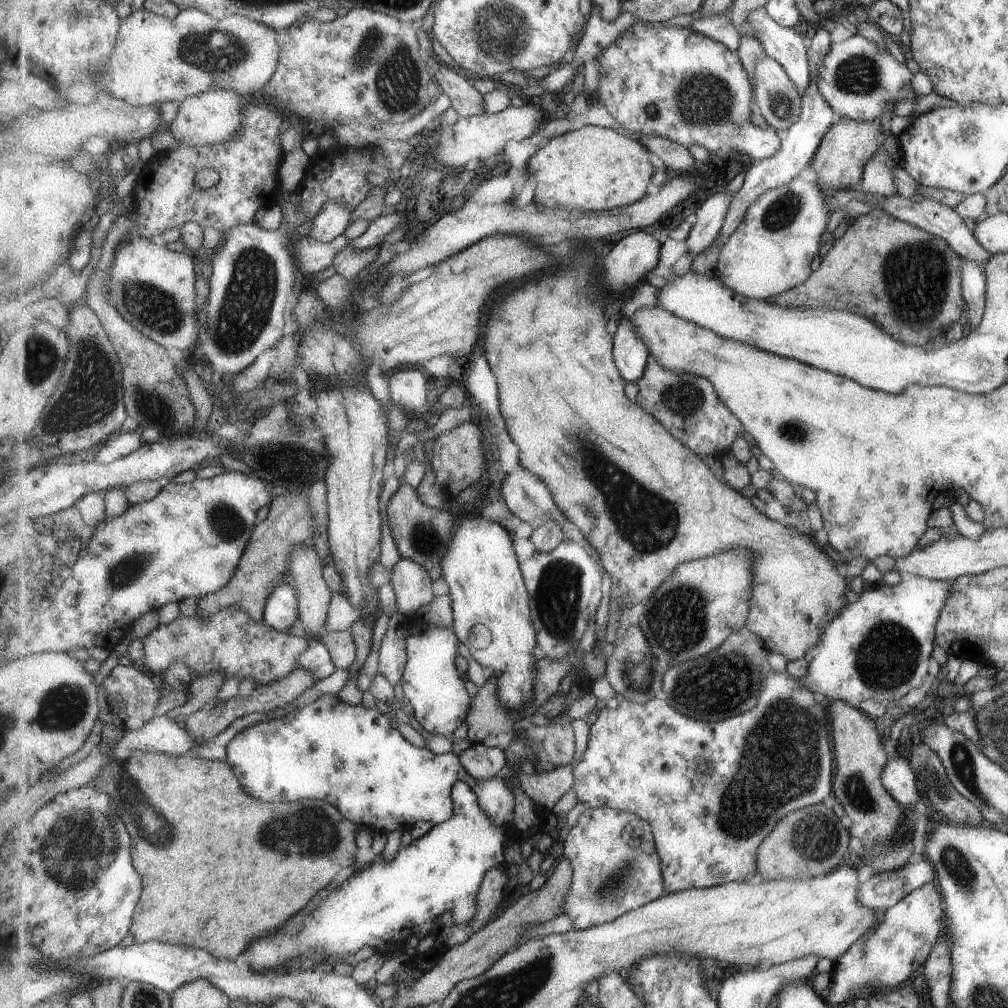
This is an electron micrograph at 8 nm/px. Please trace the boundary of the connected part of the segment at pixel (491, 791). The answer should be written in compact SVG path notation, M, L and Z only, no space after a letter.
M322 695L311 704L304 707L297 708L297 710L291 711L289 714L271 719L262 723L250 725L243 729L240 733L237 733L235 737L227 744L226 747L226 759L236 774L236 777L243 785L245 792L248 792L251 796L261 798L261 800L269 800L269 802L289 802L289 800L303 800L309 799L321 799L331 804L334 804L349 820L352 820L357 826L357 830L368 828L373 832L385 831L390 834L393 831L404 831L405 829L411 829L415 826L419 820L428 820L433 825L440 825L447 822L454 815L454 802L452 799L452 788L457 782L465 781L473 791L477 793L480 805L483 810L486 810L487 814L496 820L498 825L507 825L510 822L510 818L515 812L515 796L513 795L512 788L506 783L504 778L499 776L493 777L489 780L479 780L464 767L461 762L460 756L455 752L449 752L442 755L433 754L431 750L425 750L413 746L407 742L407 738L399 732L396 728L391 726L391 720L385 716L384 708L377 703L376 706L367 708L365 704L359 703L356 705L347 704L337 698L337 695Z

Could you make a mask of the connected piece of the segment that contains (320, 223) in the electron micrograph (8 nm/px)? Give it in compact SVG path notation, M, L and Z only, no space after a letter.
M328 200L322 211L314 218L307 237L330 243L341 236L351 222L353 207L342 200Z

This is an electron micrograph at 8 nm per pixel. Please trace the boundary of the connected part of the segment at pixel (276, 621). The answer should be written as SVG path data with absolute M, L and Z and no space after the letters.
M285 582L273 591L265 605L263 622L278 631L294 632L299 627L298 590L290 582Z

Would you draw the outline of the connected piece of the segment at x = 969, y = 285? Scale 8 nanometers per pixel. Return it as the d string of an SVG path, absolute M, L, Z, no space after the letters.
M961 259L963 297L966 306L966 321L972 331L981 322L985 299L985 275L978 264Z

